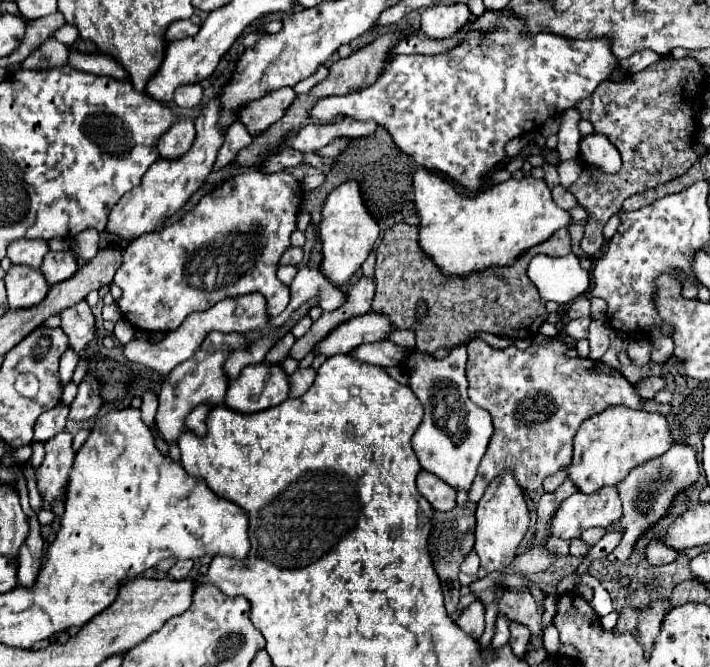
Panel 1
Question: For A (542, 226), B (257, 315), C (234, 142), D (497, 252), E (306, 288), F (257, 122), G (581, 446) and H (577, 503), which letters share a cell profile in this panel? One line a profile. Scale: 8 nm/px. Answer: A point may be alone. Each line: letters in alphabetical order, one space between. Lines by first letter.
A D
B
C
E
F
G
H

